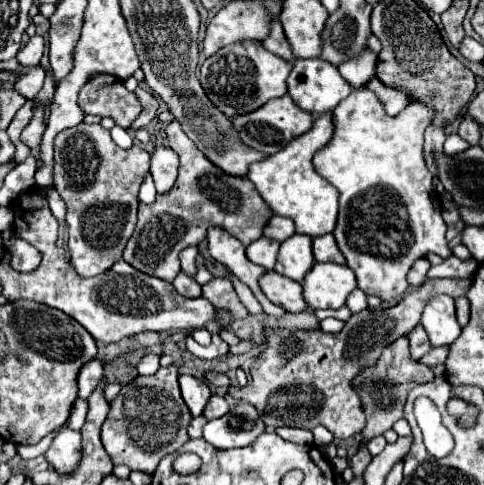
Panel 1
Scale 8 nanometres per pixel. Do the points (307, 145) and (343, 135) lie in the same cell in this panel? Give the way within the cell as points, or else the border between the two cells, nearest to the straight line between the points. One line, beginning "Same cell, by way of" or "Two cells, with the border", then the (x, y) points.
Two cells, with the border (330, 112), (335, 124), (332, 137), (325, 146), (322, 146), (314, 154), (312, 162), (314, 170), (338, 191), (339, 210), (336, 220)

